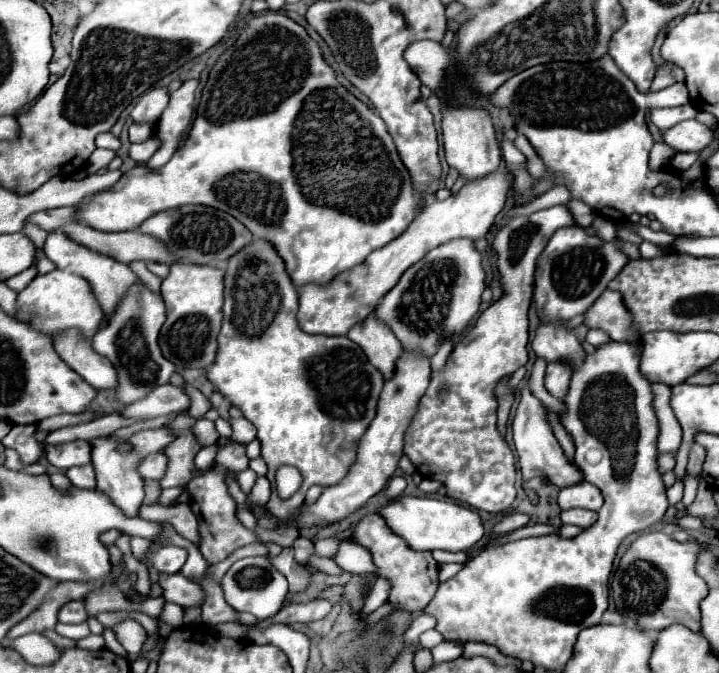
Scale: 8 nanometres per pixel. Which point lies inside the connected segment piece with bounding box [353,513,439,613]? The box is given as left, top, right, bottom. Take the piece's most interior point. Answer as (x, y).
(413, 574)

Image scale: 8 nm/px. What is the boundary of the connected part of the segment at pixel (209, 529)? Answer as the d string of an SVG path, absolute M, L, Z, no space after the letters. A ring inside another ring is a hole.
M215 465L213 469L205 471L201 477L195 477L187 485L187 491L191 493L191 507L195 507L199 511L197 513L199 515L199 531L201 531L201 545L199 545L199 549L201 549L203 557L209 561L209 565L215 565L215 563L223 561L237 547L249 545L249 543L253 543L257 539L253 535L253 531L245 529L237 521L237 517L235 517L237 503L235 503L235 499L229 493L225 477L227 477L227 469L221 467L221 465Z

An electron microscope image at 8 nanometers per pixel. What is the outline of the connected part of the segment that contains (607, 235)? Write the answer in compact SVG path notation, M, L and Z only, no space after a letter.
M597 215L591 223L591 227L595 227L595 230L599 233L599 236L605 241L613 241L616 236L616 228L613 221L601 215Z

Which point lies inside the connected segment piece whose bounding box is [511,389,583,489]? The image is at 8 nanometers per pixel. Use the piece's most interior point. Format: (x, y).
(539, 456)

